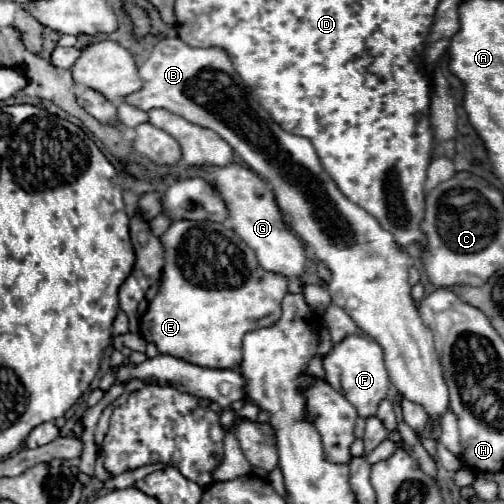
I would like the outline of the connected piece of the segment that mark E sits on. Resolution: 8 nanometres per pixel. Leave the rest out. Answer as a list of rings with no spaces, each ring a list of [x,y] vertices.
[[[175,220],[159,240],[165,250],[165,266],[161,272],[159,294],[141,316],[141,336],[147,342],[153,342],[159,354],[171,354],[205,368],[237,368],[241,364],[243,334],[279,320],[281,300],[287,294],[289,280],[263,270],[255,252],[233,230],[219,222]]]

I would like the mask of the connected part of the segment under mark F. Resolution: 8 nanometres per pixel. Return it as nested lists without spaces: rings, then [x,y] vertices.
[[[345,336],[339,344],[335,344],[325,356],[323,356],[323,370],[325,370],[325,380],[341,392],[359,412],[359,416],[369,418],[375,416],[377,406],[383,398],[389,394],[389,376],[383,364],[383,352],[381,346],[367,336]]]

